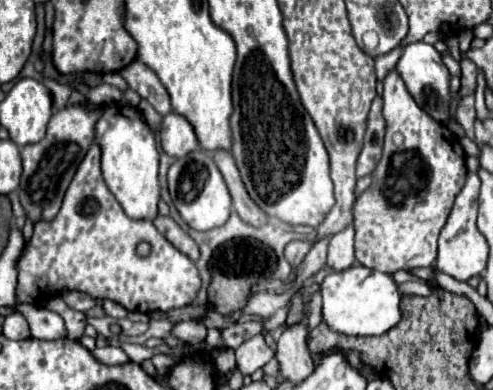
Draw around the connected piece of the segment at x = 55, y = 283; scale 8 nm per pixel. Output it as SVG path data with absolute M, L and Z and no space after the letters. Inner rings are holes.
M92 144L86 158L80 162L62 202L60 212L52 220L38 220L34 224L34 232L30 242L24 246L18 262L18 286L16 286L16 304L34 304L44 306L50 298L66 290L86 292L94 298L108 298L122 304L126 310L136 312L152 312L162 310L170 312L174 308L182 308L190 304L200 290L200 276L194 262L176 250L168 240L154 228L150 220L134 220L128 218L114 198L114 194L104 184L100 172L100 146ZM140 242L150 244L148 256L138 256L136 246Z

